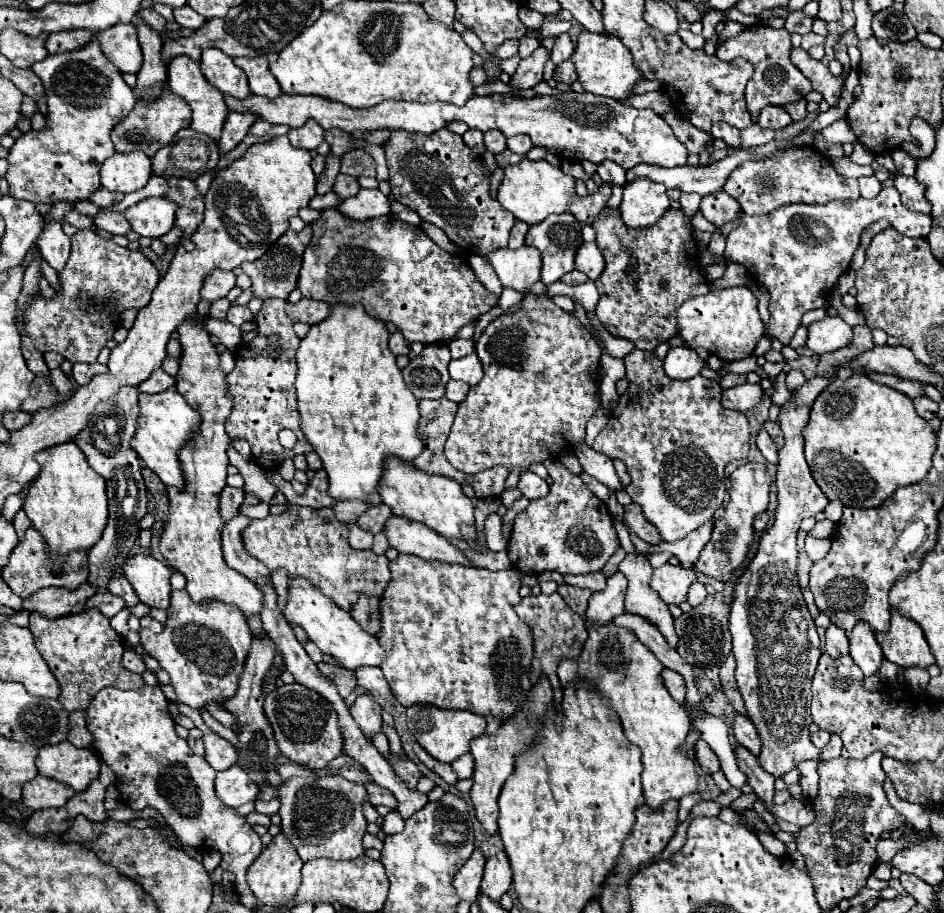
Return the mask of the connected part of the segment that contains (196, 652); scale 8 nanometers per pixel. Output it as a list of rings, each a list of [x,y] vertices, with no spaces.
[[[187,590],[171,592],[171,606],[167,608],[167,622],[161,634],[139,630],[141,648],[159,660],[161,668],[169,674],[177,700],[191,708],[205,708],[209,702],[225,702],[235,696],[239,676],[253,640],[247,620],[235,606],[205,602],[195,604]]]

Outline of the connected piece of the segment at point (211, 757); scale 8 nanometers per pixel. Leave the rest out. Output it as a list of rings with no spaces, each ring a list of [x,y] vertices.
[[[217,734],[203,736],[203,742],[205,742],[205,760],[217,772],[219,770],[227,770],[239,758],[239,756],[235,756],[235,748],[227,740],[223,740],[221,736],[217,736]]]

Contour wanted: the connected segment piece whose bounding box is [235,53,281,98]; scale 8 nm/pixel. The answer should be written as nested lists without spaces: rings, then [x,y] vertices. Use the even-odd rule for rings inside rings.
[[[277,53],[255,56],[255,57],[235,57],[235,64],[245,70],[249,78],[249,88],[253,94],[277,98],[281,94],[281,86],[275,80],[275,76],[269,70],[272,59],[276,60]]]

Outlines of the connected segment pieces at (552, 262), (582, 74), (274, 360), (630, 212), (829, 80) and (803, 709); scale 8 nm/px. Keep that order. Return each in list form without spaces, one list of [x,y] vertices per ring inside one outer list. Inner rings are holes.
[[[569,212],[547,216],[543,224],[529,228],[525,244],[535,246],[543,256],[541,282],[553,284],[575,268],[573,260],[577,248],[583,244],[581,224]]]
[[[583,30],[575,52],[571,56],[571,60],[575,62],[577,74],[579,74],[579,82],[583,84],[583,90],[593,92],[593,94],[601,94],[607,98],[615,98],[615,100],[629,100],[633,98],[633,88],[639,80],[643,80],[643,74],[639,72],[639,68],[635,68],[633,58],[629,48],[617,38],[617,36],[607,36],[607,34],[595,34],[595,32],[587,32]]]
[[[279,298],[263,302],[255,318],[259,334],[235,350],[235,368],[226,377],[233,408],[227,416],[225,432],[233,440],[247,440],[253,452],[253,462],[263,466],[265,472],[275,472],[283,460],[313,450],[299,428],[299,412],[295,408],[295,352],[301,340],[293,332],[293,320],[287,316],[285,304],[287,300]],[[283,428],[289,428],[297,434],[297,444],[291,450],[283,448],[277,440],[277,434]]]
[[[641,176],[639,180],[627,182],[623,188],[619,210],[623,222],[631,228],[653,226],[669,210],[669,196],[663,184],[655,184]]]
[[[803,48],[791,50],[791,62],[813,82],[813,90],[821,92],[823,98],[829,102],[829,106],[837,106],[837,100],[839,100],[839,94],[847,80],[849,70],[843,70],[841,76],[833,76],[831,70],[823,62],[813,60]]]
[[[783,404],[779,424],[785,434],[785,444],[779,450],[779,464],[777,464],[777,510],[771,526],[761,534],[759,546],[755,556],[751,558],[749,566],[743,570],[739,580],[733,588],[733,602],[731,602],[731,614],[729,614],[729,630],[733,636],[733,656],[737,660],[735,668],[735,680],[739,686],[739,692],[745,700],[747,716],[757,726],[757,732],[761,736],[763,748],[759,754],[761,766],[775,776],[777,788],[783,786],[781,776],[793,770],[801,760],[819,760],[821,750],[811,744],[809,738],[809,702],[811,702],[811,678],[815,674],[821,650],[819,650],[819,634],[815,630],[813,618],[805,606],[799,578],[797,578],[797,564],[799,564],[799,552],[797,552],[797,532],[803,518],[815,516],[821,512],[829,500],[823,496],[819,486],[815,484],[809,466],[805,462],[803,454],[803,428],[809,422],[809,408],[805,406],[791,406]]]

